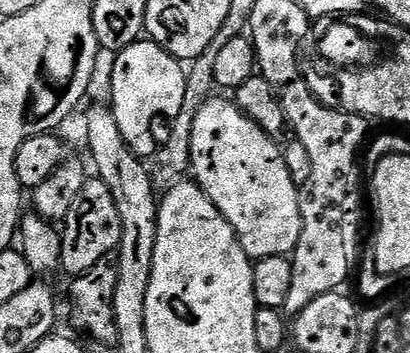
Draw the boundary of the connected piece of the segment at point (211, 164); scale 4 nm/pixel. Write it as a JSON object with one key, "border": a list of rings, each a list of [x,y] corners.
{"border":[[[213,96],[199,108],[191,128],[192,177],[219,208],[251,260],[289,256],[301,239],[299,187],[291,180],[282,147],[232,101]]]}

